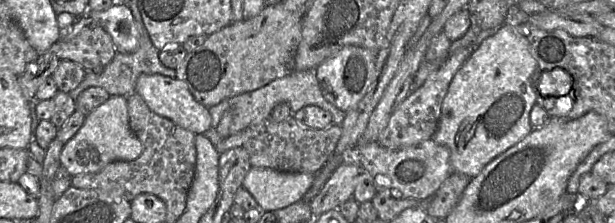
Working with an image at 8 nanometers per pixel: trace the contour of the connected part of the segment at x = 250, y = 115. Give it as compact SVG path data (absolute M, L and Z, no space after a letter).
M316 69L304 71L294 70L288 75L277 78L261 88L233 96L208 108L212 119L211 127L214 129L217 128L224 112L227 109L231 109L233 111L233 119L230 125L230 135L237 134L250 125L255 125L269 119L274 107L281 102L289 104L292 113L296 113L298 110L308 105L318 106L328 111L332 115L333 124L339 125L340 127L346 116L345 111L338 109L324 98L316 76Z

